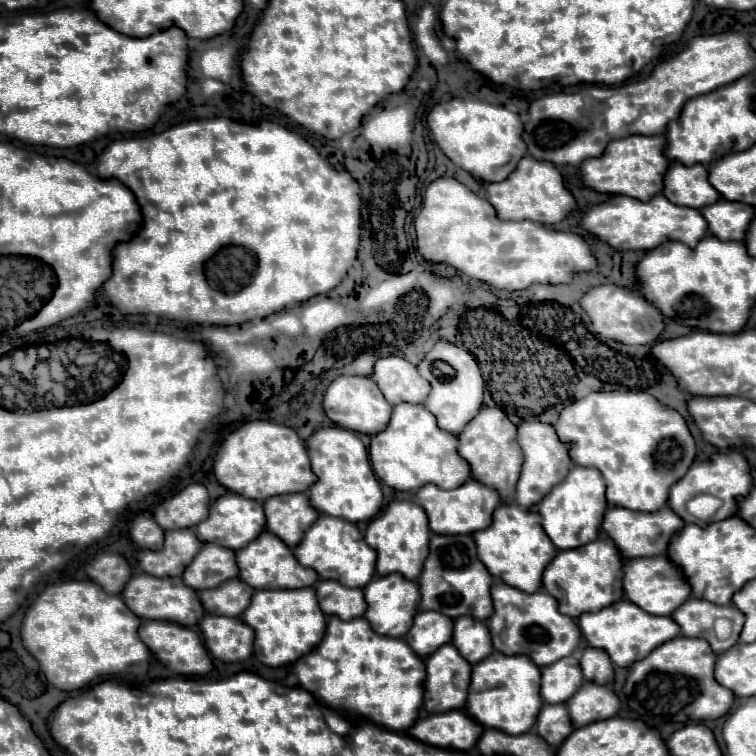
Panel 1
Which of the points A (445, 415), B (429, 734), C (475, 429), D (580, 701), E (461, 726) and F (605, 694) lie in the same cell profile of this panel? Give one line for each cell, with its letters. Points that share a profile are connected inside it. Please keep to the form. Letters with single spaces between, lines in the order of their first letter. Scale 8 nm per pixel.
A
B E
C
D F

